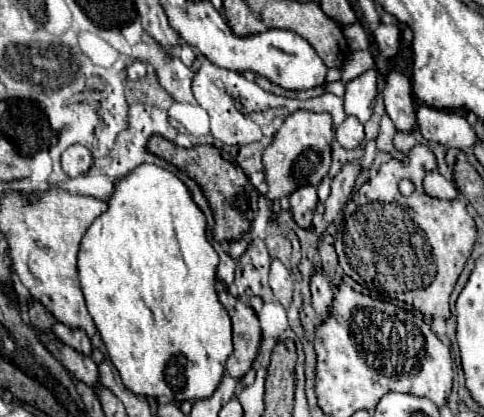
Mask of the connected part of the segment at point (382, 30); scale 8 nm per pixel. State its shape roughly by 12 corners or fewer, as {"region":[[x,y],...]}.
{"region":[[380,23],[374,39],[384,57],[400,51],[400,29]]}

